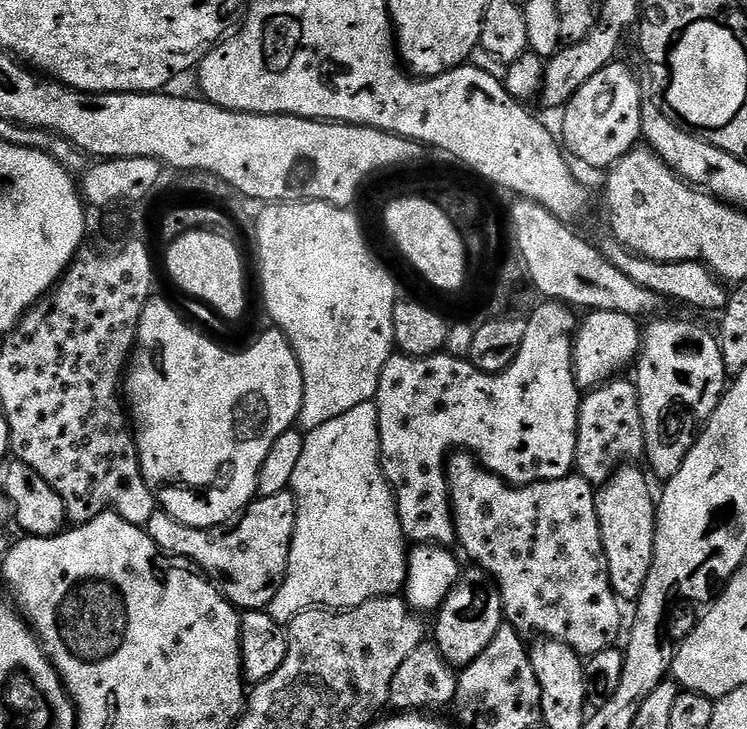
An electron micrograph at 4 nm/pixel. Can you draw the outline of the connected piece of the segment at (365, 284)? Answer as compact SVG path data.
M305 200L303 202L285 202L268 204L260 212L256 220L256 256L260 259L260 288L264 291L264 308L273 320L275 327L284 333L290 342L294 354L302 370L304 393L302 394L302 410L298 421L305 433L314 431L318 426L330 422L330 418L338 418L338 414L346 414L353 406L362 406L367 400L375 401L378 382L382 374L382 366L394 354L396 339L394 338L394 306L398 303L396 296L396 280L372 257L368 244L364 241L364 232L356 221L356 216L348 208L336 208L324 200Z

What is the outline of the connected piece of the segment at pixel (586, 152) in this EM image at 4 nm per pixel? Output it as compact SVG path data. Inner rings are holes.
M613 62L598 70L598 74L594 74L586 86L579 88L574 98L570 98L570 102L562 109L563 147L592 168L611 169L642 140L642 106L645 97L640 96L639 78L620 63Z

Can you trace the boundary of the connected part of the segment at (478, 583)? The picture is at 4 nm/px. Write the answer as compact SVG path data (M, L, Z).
M475 566L469 569L469 572L467 569L456 581L450 594L446 594L442 606L434 616L434 642L438 650L442 650L442 658L446 658L446 662L457 670L474 662L474 658L478 658L478 654L482 654L482 650L490 646L490 641L494 639L494 634L498 634L500 625L505 623L500 591L492 583L488 573L480 571Z

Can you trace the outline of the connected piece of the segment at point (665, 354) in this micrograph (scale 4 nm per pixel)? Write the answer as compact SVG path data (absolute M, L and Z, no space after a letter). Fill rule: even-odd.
M653 319L649 323L653 324L643 329L640 355L634 365L634 383L644 427L644 456L652 466L651 475L656 475L660 482L667 482L674 474L678 474L678 466L686 462L686 454L690 454L697 436L714 414L726 391L730 373L724 365L720 341L713 329L711 332L692 320L660 319Z

